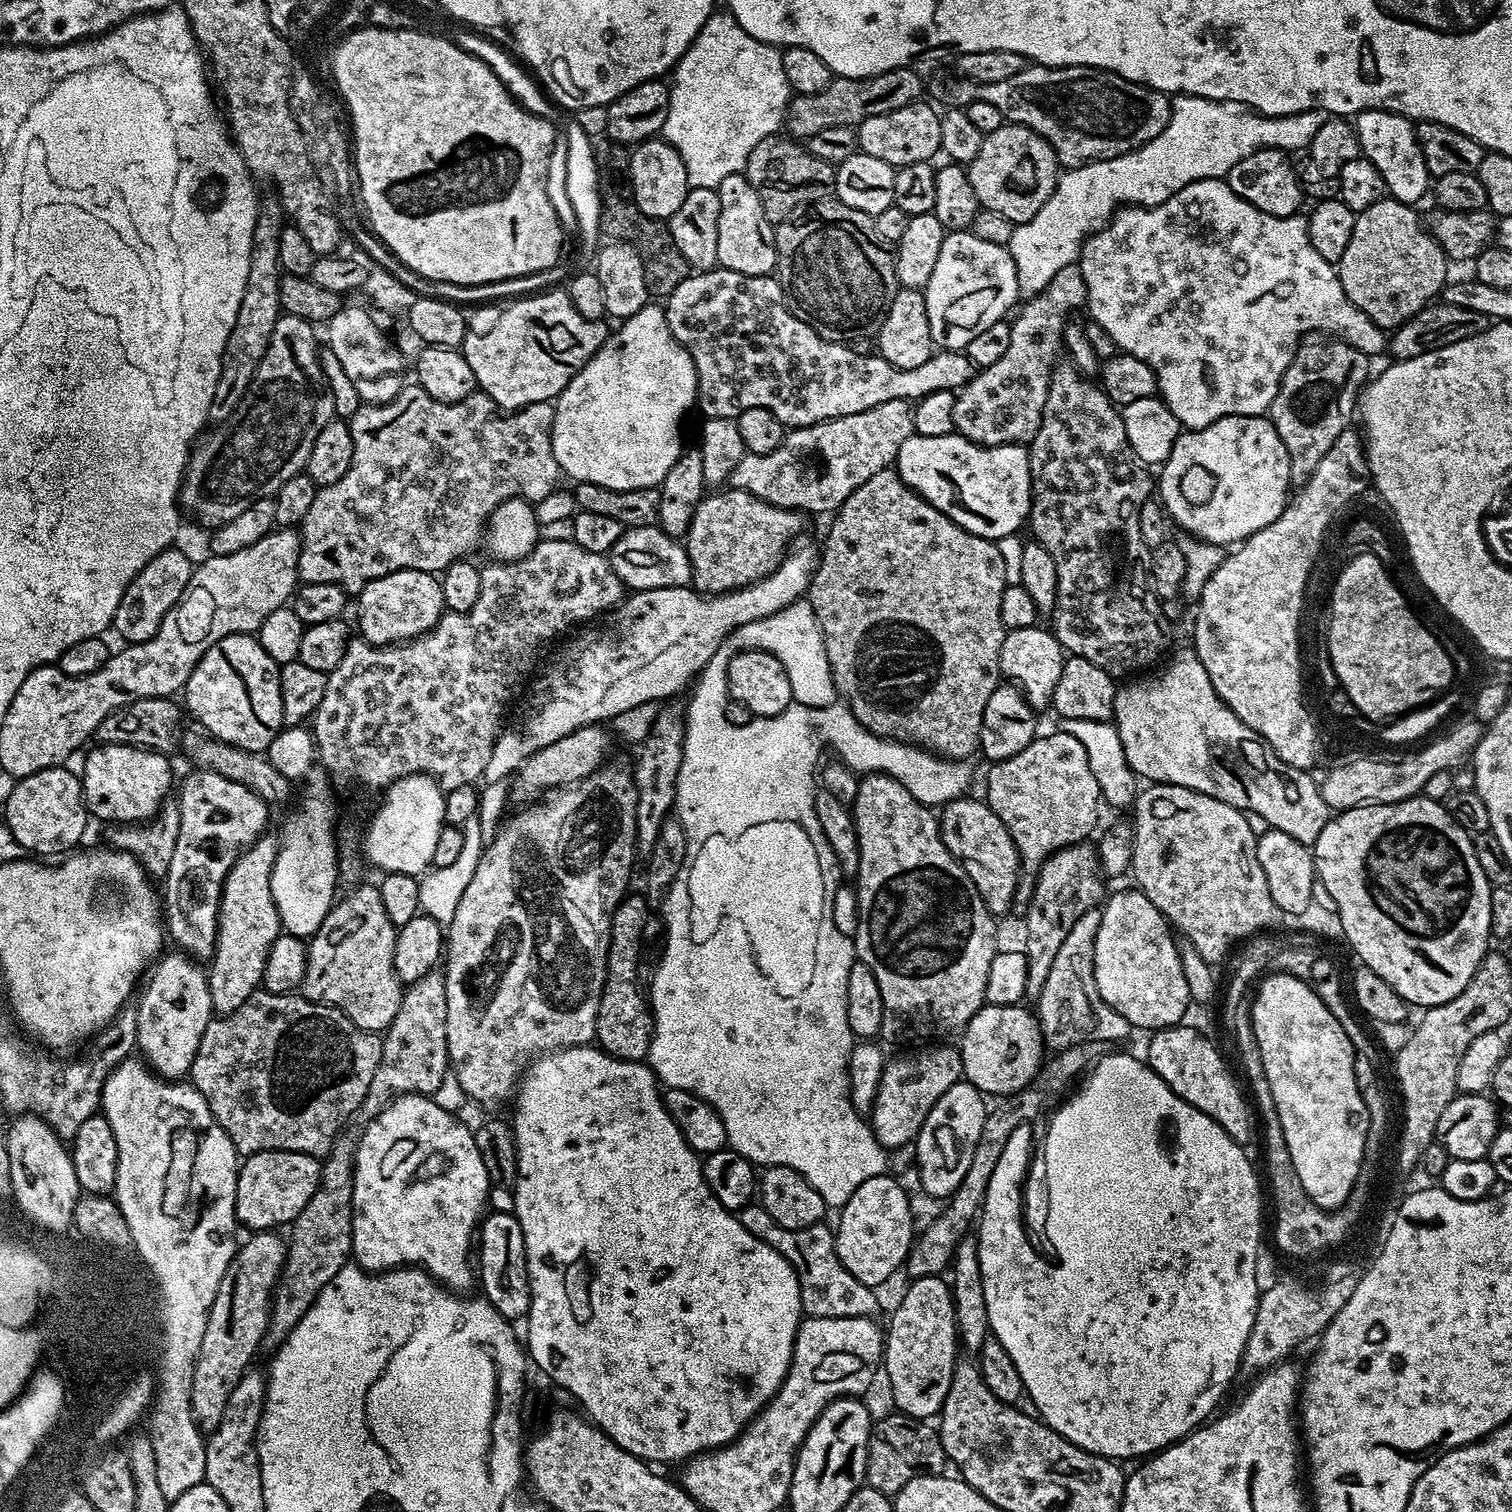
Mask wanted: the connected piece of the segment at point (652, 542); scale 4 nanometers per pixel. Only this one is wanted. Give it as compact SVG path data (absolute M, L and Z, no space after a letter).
M656 524L624 531L622 538L614 542L610 559L614 574L618 574L628 590L641 592L659 588L686 588L692 583L692 567L687 547Z

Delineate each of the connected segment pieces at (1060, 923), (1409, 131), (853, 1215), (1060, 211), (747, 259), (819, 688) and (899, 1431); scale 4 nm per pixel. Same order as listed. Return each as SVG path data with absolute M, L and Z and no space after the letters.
M1092 842L1066 846L1041 864L1040 871L1034 876L1032 897L1026 905L1028 913L1024 916L1022 951L1028 963L1026 997L1039 997L1042 986L1046 986L1046 977L1050 975L1050 966L1054 966L1054 957L1058 955L1066 934L1073 929L1074 922L1105 899L1104 883L1100 854L1097 845Z
M1381 108L1359 112L1354 117L1354 127L1358 134L1358 142L1363 159L1374 162L1378 174L1382 174L1382 182L1387 195L1404 204L1419 205L1419 200L1430 192L1430 177L1426 158L1420 149L1416 137L1416 124L1400 116L1396 112L1387 112Z
M892 1174L866 1178L866 1182L862 1182L862 1186L858 1186L858 1190L854 1190L854 1194L844 1203L844 1207L839 1209L838 1216L840 1221L834 1224L836 1253L842 1266L846 1266L846 1270L850 1270L850 1274L854 1274L858 1282L876 1290L879 1289L879 1284L886 1283L899 1268L901 1271L905 1267L914 1243L912 1204L908 1201L907 1190L892 1177Z
M1176 94L1171 97L1170 103L1172 106L1170 122L1166 122L1166 130L1162 130L1162 134L1158 134L1158 138L1154 138L1150 142L1146 142L1142 147L1134 149L1133 152L1122 154L1118 158L1094 160L1091 164L1084 164L1081 168L1069 168L1061 171L1056 181L1056 189L1052 191L1050 198L1046 198L1046 206L1042 206L1042 210L1038 210L1038 214L1034 214L1034 218L1030 218L1025 224L1017 224L1013 227L1012 237L1006 247L1014 258L1014 266L1018 270L1018 286L1021 293L1035 294L1040 292L1048 285L1050 278L1054 278L1054 274L1058 274L1058 270L1062 270L1062 266L1070 266L1077 263L1080 258L1080 248L1083 246L1085 239L1091 236L1092 233L1099 232L1116 215L1121 206L1139 206L1141 208L1158 206L1162 202L1166 202L1166 198L1178 194L1178 190L1190 186L1190 182L1218 180L1227 177L1228 172L1234 170L1234 166L1238 166L1238 162L1242 162L1242 158L1250 158L1250 154L1254 154L1259 148L1276 148L1279 152L1289 154L1295 154L1299 148L1300 151L1307 149L1308 143L1314 138L1314 134L1318 134L1318 130L1322 130L1322 126L1330 118L1329 113L1319 112L1318 110L1306 110L1305 112L1290 114L1289 116L1261 116L1260 113L1253 112L1245 108L1242 104L1230 102L1229 100L1207 100L1201 96L1181 96Z
M730 174L715 188L722 210L718 213L717 265L738 274L771 276L777 271L776 230L762 210L762 198L750 186L747 176Z
M807 598L796 600L790 606L766 618L746 622L746 626L738 626L722 642L719 652L724 656L735 658L740 652L750 650L774 654L774 658L782 662L790 681L792 699L795 703L811 708L825 708L837 701L838 693L833 686L829 659L826 658L826 642L818 626L814 606Z
M895 1414L884 1416L875 1421L868 1439L868 1457L864 1478L867 1487L878 1490L884 1496L895 1497L906 1486L919 1476L945 1475L946 1457L940 1441L939 1431L931 1428L928 1420L915 1420L913 1416Z

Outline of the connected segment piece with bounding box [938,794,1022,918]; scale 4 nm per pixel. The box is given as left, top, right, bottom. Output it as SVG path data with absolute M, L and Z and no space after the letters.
M965 794L939 809L940 837L950 854L966 870L970 882L986 902L993 916L1000 918L1008 907L1013 907L1016 886L1020 883L1022 865L1020 855L1010 838L1010 830L1002 826L1002 818L983 799L971 800Z

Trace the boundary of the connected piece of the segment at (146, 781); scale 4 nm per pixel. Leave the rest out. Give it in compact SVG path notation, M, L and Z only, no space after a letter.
M101 744L84 760L82 783L84 805L93 817L109 820L112 826L136 826L153 819L165 803L164 795L172 784L172 764L163 752L149 752L146 748L135 748L129 744Z

